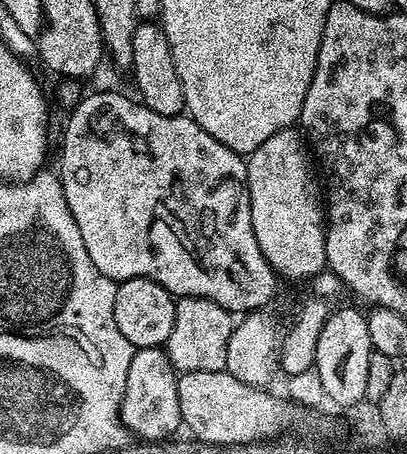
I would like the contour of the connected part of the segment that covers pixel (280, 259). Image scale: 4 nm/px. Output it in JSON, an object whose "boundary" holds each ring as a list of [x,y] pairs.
{"boundary":[[[293,127],[271,135],[267,143],[248,154],[245,170],[251,199],[251,223],[267,263],[271,263],[282,278],[290,277],[298,283],[322,272],[326,268],[327,213],[306,138]]]}

